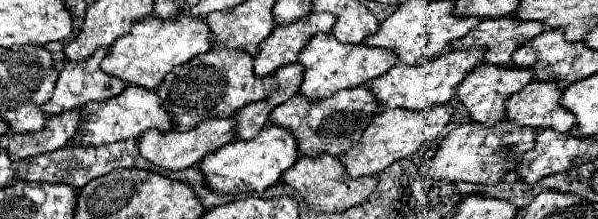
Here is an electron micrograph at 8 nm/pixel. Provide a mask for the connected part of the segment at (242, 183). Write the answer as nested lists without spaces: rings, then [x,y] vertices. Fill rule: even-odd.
[[[268,125],[254,139],[232,141],[220,147],[220,151],[206,155],[196,167],[200,169],[200,173],[204,173],[208,187],[220,197],[224,197],[224,195],[238,195],[250,191],[266,191],[280,179],[282,171],[286,171],[296,163],[296,159],[298,159],[298,151],[296,151],[296,143],[292,143],[292,135],[288,135],[288,131],[284,129],[276,129]]]

